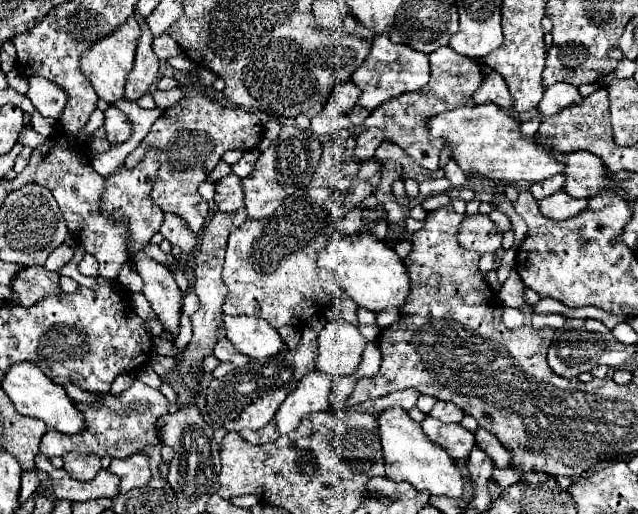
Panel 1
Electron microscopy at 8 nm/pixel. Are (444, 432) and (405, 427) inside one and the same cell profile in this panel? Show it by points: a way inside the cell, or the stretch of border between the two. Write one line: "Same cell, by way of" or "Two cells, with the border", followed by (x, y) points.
Two cells, with the border (420, 423), (423, 433), (434, 444), (445, 449), (450, 459), (457, 462)

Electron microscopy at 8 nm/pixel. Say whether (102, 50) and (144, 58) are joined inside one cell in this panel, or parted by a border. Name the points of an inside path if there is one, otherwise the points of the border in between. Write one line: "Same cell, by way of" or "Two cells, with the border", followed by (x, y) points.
Two cells, with the border (124, 96), (127, 77), (129, 76), (131, 69), (133, 69), (134, 67), (137, 43), (139, 37), (141, 36), (139, 24), (133, 16)

